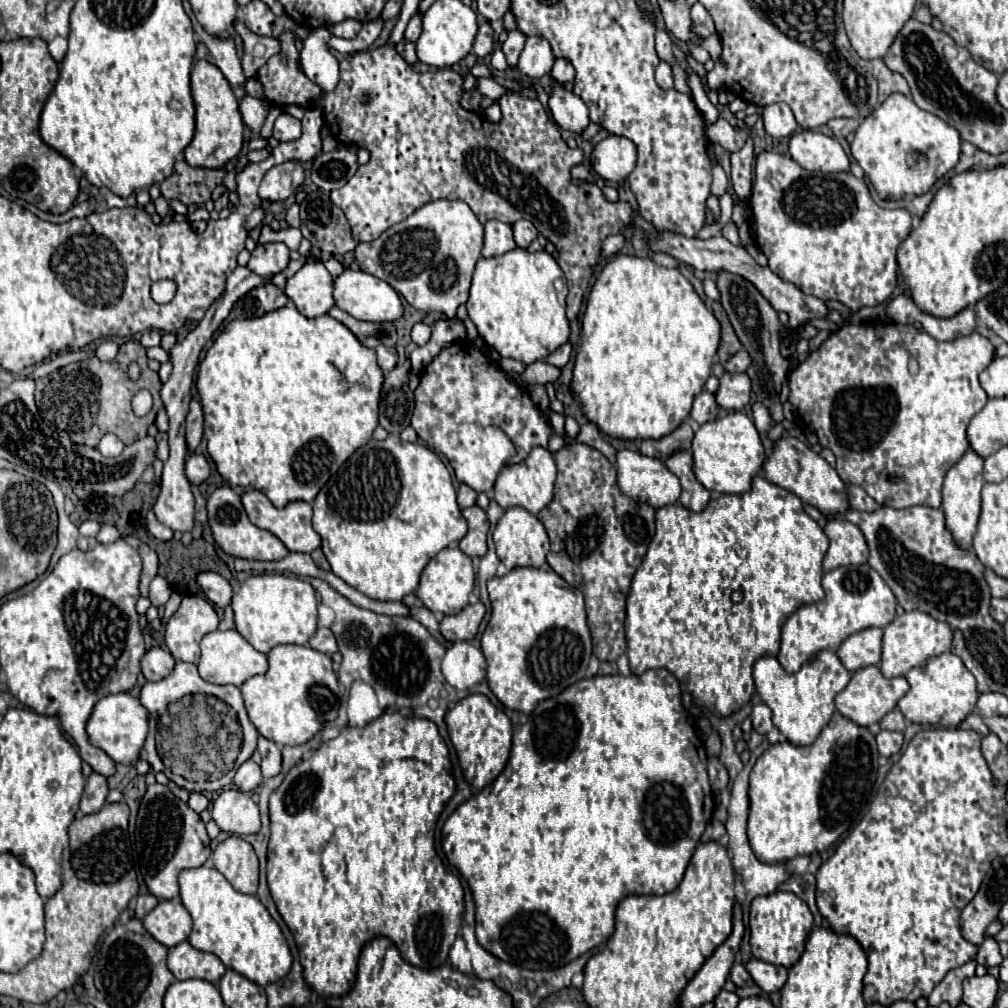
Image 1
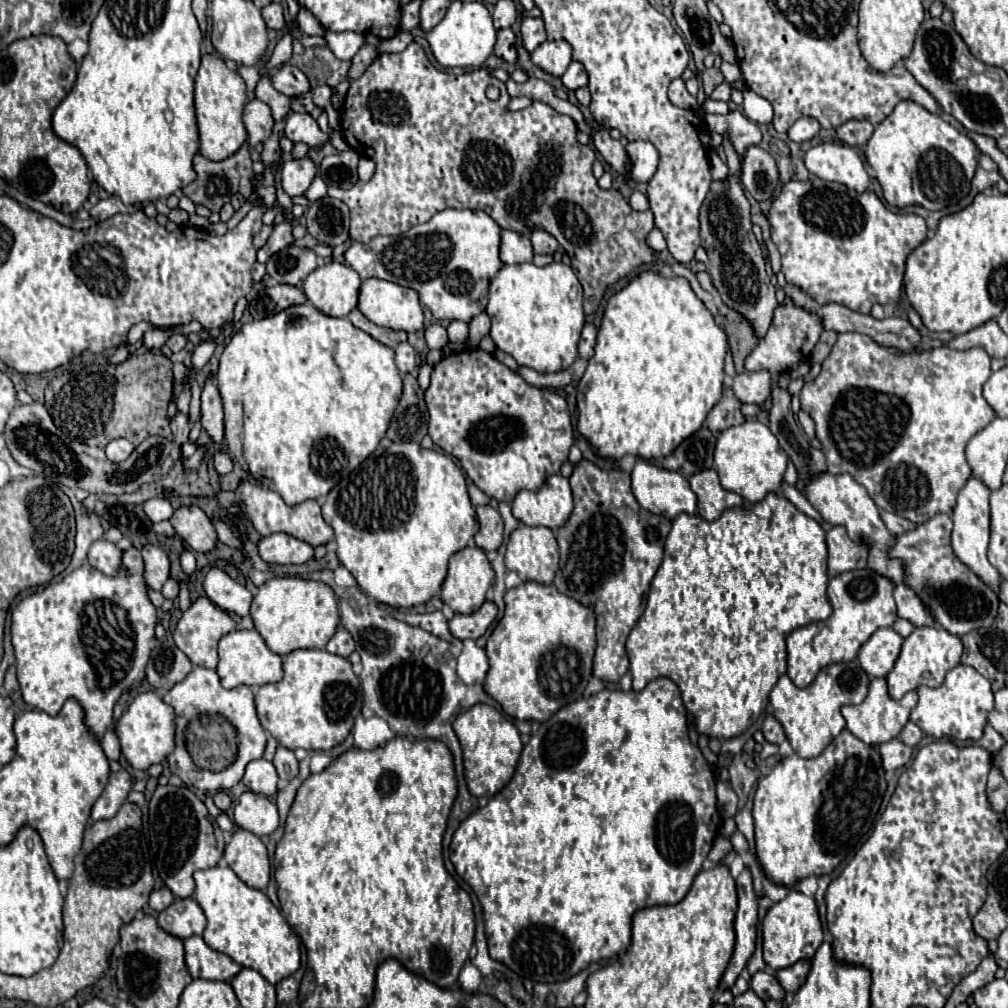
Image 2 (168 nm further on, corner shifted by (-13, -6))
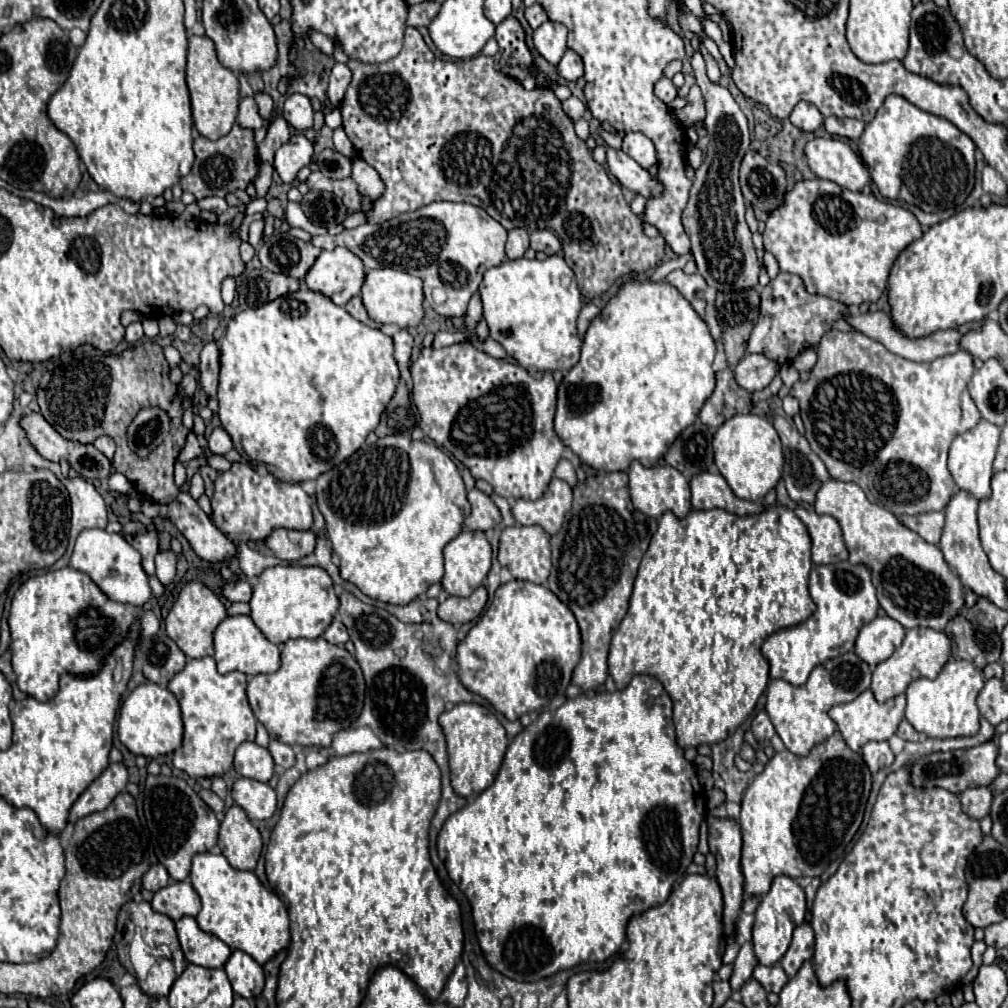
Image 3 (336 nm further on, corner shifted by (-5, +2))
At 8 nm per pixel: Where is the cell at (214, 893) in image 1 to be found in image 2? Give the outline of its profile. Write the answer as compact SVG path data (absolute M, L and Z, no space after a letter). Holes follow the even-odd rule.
M228 866L198 870L194 872L194 880L194 898L208 918L202 938L210 948L228 954L240 966L258 970L270 984L278 984L300 968L300 942L262 890L246 886Z

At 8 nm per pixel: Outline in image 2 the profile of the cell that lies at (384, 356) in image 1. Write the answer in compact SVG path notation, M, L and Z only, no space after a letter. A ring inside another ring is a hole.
M402 342L396 346L396 366L402 374L408 374L414 370L416 366L416 350L408 344L408 342Z

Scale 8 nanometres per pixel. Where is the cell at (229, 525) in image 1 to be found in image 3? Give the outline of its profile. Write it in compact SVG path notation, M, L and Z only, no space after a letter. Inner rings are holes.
M276 528L264 542L276 558L292 562L292 560L300 560L308 556L314 550L316 536L312 530L298 532L298 530Z

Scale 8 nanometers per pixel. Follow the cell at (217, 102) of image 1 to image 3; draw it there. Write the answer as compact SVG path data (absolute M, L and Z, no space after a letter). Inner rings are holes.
M192 36L188 42L188 68L186 68L186 84L190 90L190 102L192 102L192 120L194 128L200 136L208 140L218 140L226 136L238 114L238 102L240 102L240 88L236 72L222 66L214 52L214 42L206 36Z

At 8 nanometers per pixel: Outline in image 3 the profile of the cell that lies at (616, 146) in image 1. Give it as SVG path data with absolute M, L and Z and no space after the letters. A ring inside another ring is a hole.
M628 132L624 136L622 150L632 156L642 168L650 168L656 164L656 150L650 138L646 138L642 132Z

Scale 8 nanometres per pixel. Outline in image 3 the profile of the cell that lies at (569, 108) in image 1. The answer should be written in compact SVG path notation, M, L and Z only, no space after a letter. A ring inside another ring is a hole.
M606 146L606 162L610 172L618 178L622 186L626 186L632 192L642 192L642 196L650 198L654 194L662 192L662 186L652 178L648 170L644 170L634 158L630 158L622 150L614 150L612 146Z

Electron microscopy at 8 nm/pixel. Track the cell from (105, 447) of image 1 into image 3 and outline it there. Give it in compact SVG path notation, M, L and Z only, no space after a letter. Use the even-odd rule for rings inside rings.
M100 436L100 438L96 438L96 440L94 440L94 446L96 446L102 454L106 454L108 458L112 458L112 456L114 456L116 442L114 442L110 436Z

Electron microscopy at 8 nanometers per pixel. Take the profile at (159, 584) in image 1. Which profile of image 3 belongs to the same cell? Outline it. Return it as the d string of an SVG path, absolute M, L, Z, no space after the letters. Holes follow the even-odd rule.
M172 550L158 552L156 556L156 576L158 580L168 586L176 576L176 554Z

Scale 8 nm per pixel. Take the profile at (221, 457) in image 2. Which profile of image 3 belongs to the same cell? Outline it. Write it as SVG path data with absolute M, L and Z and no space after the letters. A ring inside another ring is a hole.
M214 428L214 432L208 438L208 448L212 454L220 454L220 456L224 456L232 450L232 440L224 428Z

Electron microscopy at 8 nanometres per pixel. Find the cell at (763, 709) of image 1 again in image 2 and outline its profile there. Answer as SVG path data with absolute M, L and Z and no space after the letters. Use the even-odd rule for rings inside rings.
M766 716L764 724L762 724L762 734L764 734L764 738L766 738L768 742L772 742L772 744L782 744L782 742L786 740L784 730L782 730L780 722L778 722L774 716Z

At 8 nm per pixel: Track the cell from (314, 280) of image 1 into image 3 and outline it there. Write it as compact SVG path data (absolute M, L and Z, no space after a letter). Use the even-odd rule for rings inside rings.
M334 248L332 252L322 250L322 254L316 258L314 266L308 270L306 278L306 288L324 294L326 298L330 298L334 304L344 306L352 296L356 296L360 292L360 286L364 282L364 264L362 260L358 260L358 256L354 256L352 252L346 252L346 248Z

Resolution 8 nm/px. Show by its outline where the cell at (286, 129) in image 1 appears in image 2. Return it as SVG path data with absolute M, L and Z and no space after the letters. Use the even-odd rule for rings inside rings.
M292 112L286 118L286 136L292 142L304 142L308 146L320 146L326 142L324 132L310 114Z

